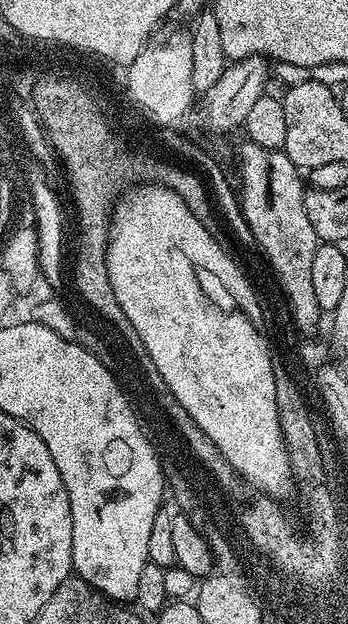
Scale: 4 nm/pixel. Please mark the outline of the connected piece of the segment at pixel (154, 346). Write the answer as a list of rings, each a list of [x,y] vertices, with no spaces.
[[[137,186],[135,190],[124,196],[121,202],[116,204],[110,218],[108,229],[108,241],[112,245],[112,255],[108,255],[108,267],[112,267],[112,287],[116,287],[116,295],[120,295],[120,303],[124,303],[126,321],[131,323],[141,338],[145,351],[157,367],[162,381],[169,387],[182,409],[194,417],[198,429],[205,434],[210,442],[219,449],[226,461],[233,466],[234,471],[241,480],[253,483],[260,492],[268,497],[281,497],[292,493],[292,466],[288,460],[288,450],[284,444],[284,434],[280,428],[280,415],[275,399],[275,366],[272,361],[272,351],[268,348],[268,339],[264,336],[264,315],[260,312],[260,303],[256,300],[256,291],[252,288],[250,280],[244,276],[244,271],[228,256],[228,251],[219,242],[217,236],[206,231],[205,225],[190,213],[186,202],[176,192],[168,188],[157,186]]]

